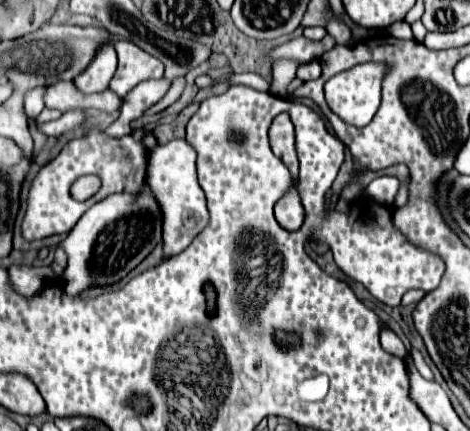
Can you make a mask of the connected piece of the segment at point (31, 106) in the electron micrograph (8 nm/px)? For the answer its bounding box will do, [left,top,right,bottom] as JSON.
[24,87,45,119]

